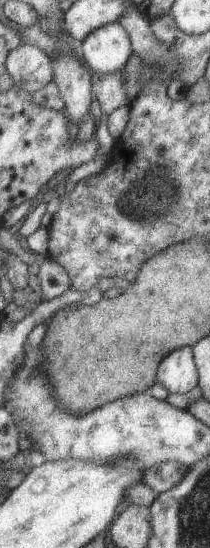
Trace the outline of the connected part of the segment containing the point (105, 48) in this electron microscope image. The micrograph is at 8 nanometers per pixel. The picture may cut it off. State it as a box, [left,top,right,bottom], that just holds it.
[81,21,131,75]

